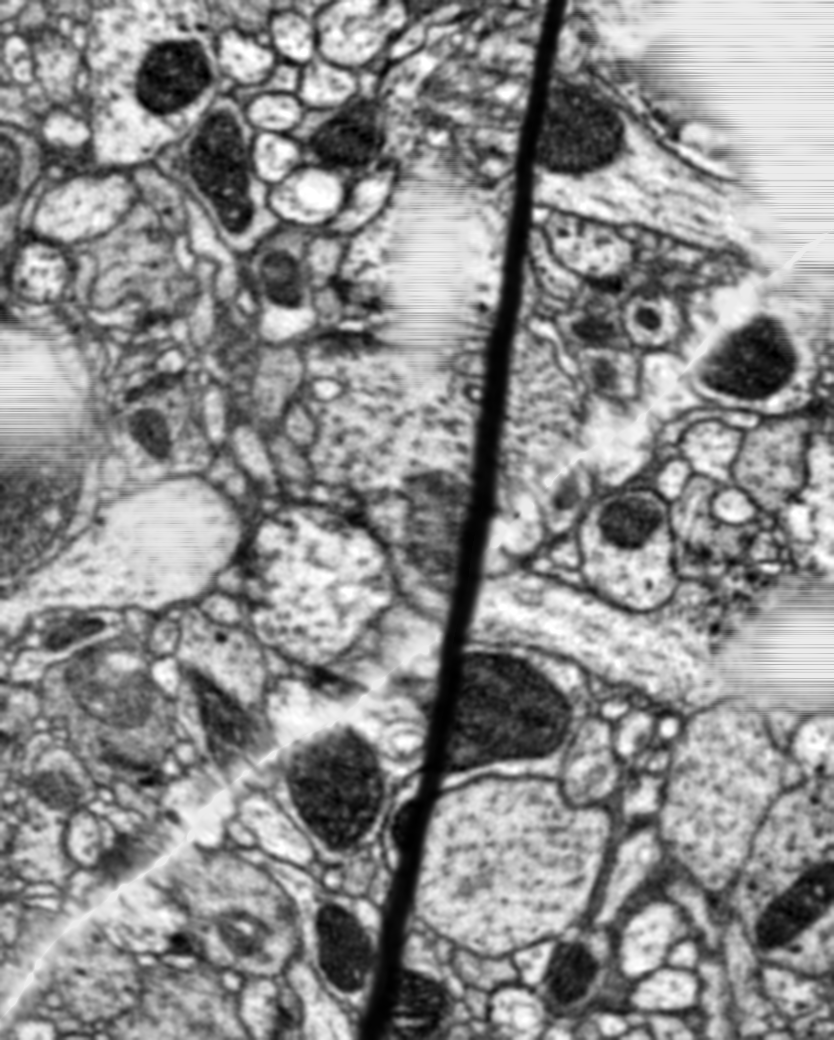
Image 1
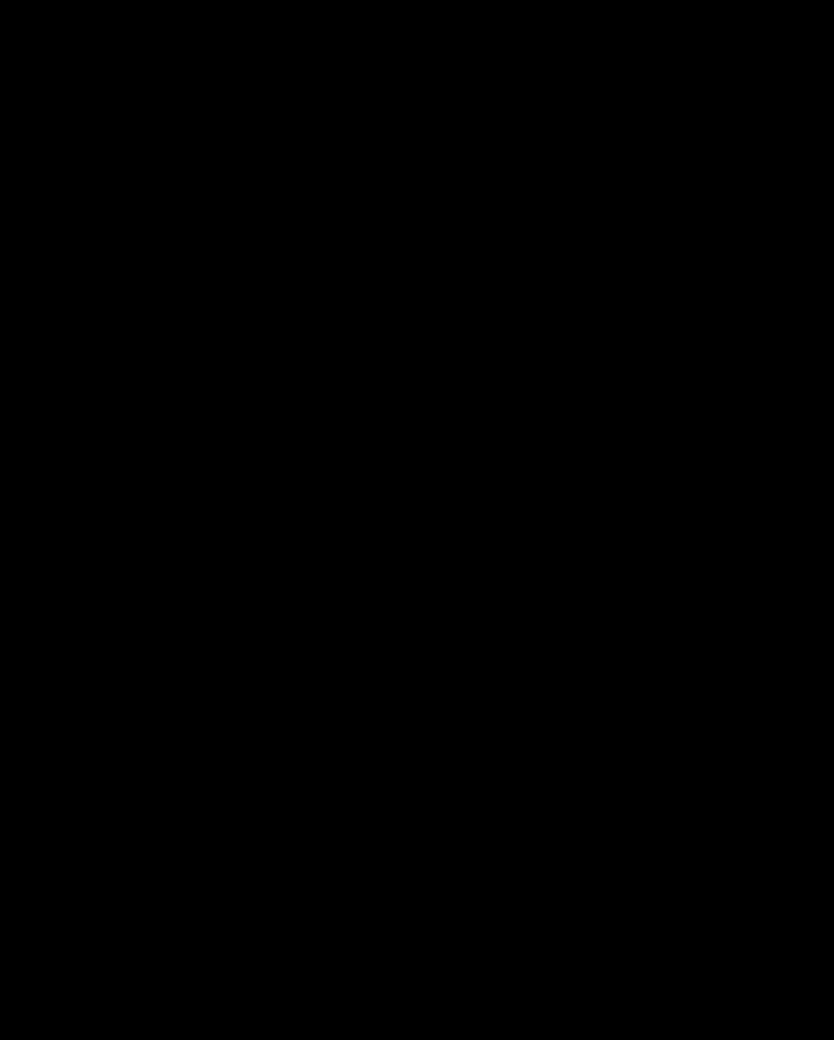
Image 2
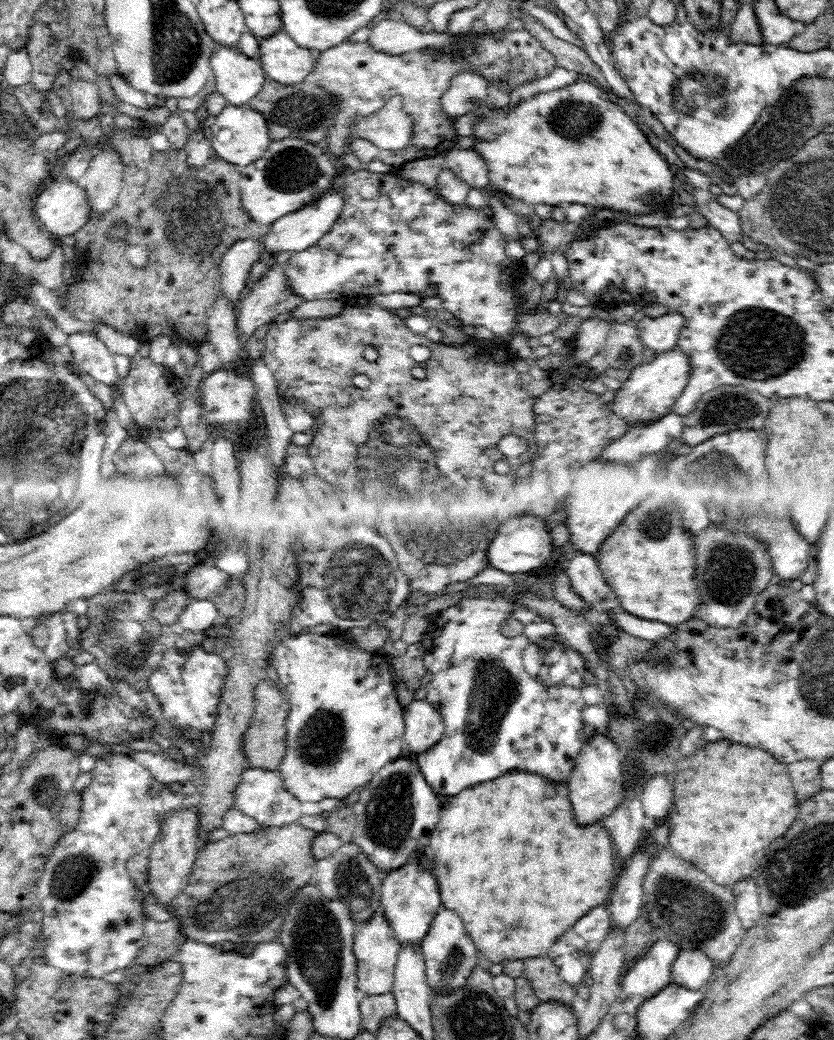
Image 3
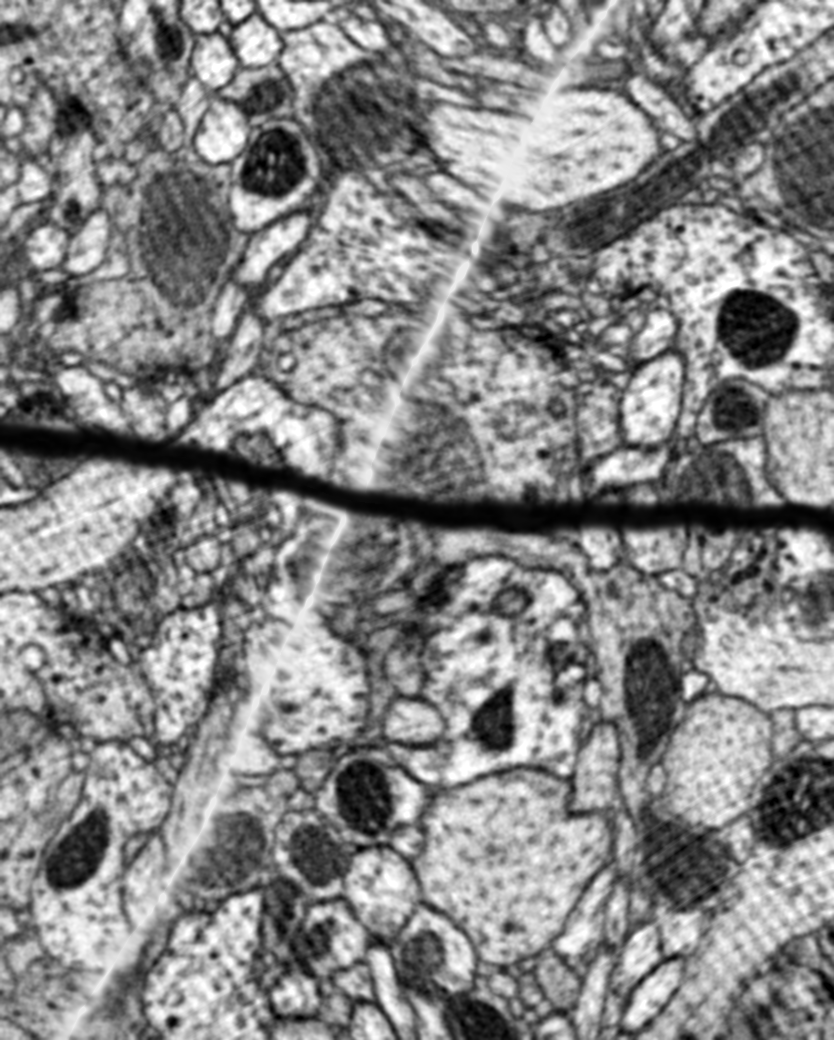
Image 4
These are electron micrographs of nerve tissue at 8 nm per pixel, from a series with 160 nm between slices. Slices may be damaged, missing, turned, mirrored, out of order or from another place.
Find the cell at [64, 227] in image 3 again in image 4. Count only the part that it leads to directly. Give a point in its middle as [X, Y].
[46, 245]

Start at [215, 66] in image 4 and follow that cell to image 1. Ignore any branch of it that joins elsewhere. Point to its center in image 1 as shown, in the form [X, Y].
[277, 113]

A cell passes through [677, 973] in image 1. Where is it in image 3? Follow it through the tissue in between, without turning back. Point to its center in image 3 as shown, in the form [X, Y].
[661, 1014]

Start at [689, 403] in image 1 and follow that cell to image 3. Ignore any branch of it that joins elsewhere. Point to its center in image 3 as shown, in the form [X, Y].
[657, 437]

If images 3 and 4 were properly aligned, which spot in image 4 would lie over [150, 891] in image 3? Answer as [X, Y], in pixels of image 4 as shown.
[132, 883]

